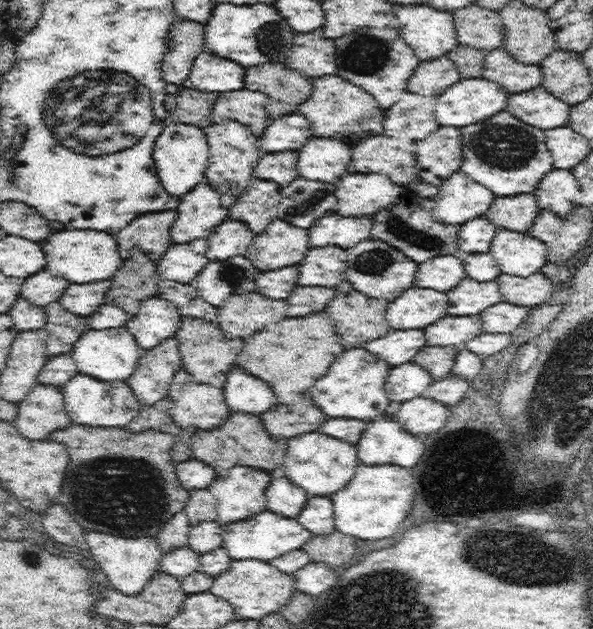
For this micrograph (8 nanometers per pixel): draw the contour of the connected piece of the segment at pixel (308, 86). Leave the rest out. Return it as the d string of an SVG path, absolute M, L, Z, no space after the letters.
M270 63L246 68L245 88L268 95L266 111L271 118L299 112L298 107L312 95L312 79L286 65Z

